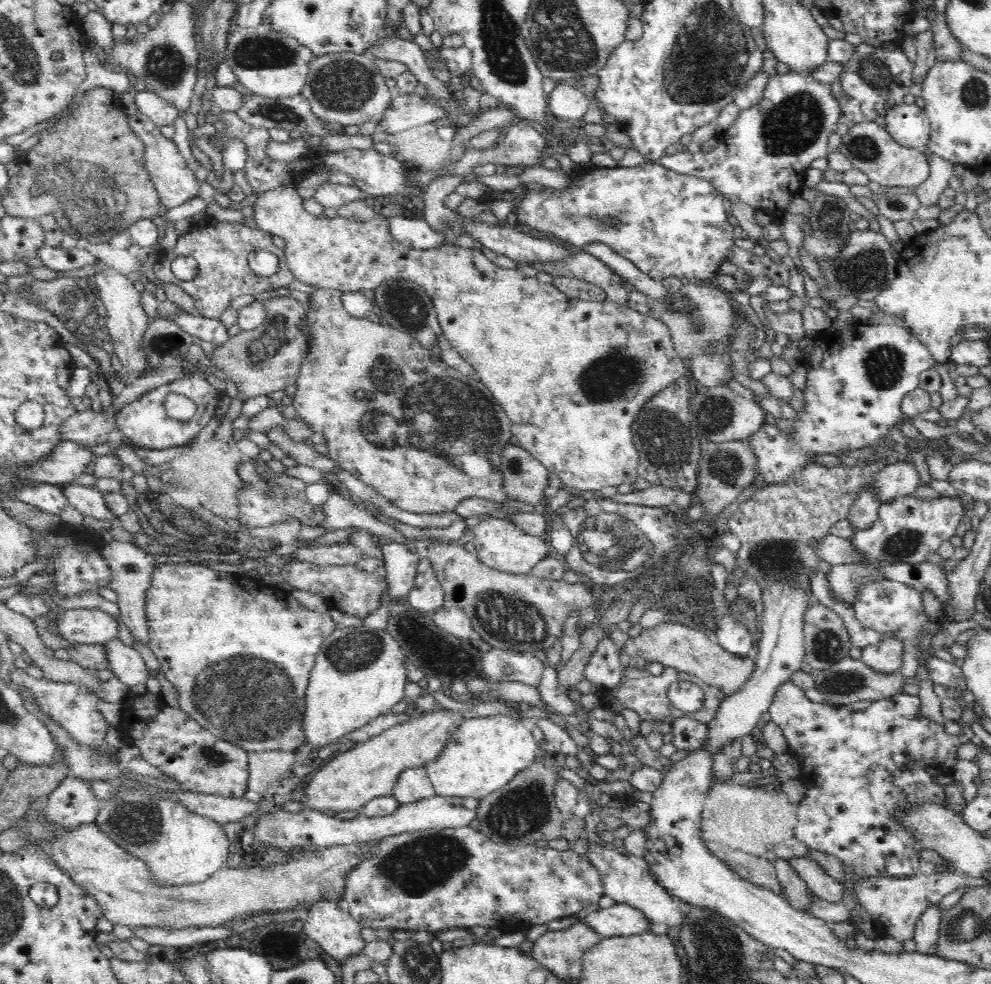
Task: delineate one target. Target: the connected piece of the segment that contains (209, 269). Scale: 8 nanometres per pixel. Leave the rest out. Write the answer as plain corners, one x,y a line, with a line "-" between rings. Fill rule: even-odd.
213,216
196,218
189,231
178,236
176,244
163,250
158,256
153,271
161,282
176,284
186,290
195,301
195,308
201,316
220,320
223,312
231,305
231,301
242,295
255,295
280,286
288,286
295,281
285,257
285,249
272,243
271,235
263,230
256,230
245,222
217,220
-
258,249
268,249
278,255
279,270
272,277
260,277
250,268
248,255
-
177,256
191,256
199,265
198,276
186,282
176,278
172,272
172,260

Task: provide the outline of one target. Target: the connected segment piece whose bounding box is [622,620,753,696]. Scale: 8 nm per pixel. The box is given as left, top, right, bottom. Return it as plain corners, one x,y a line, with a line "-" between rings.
683,620
663,621
652,628
642,629
639,636
630,637
622,648
622,654
644,658
648,663
660,662
682,673
701,678
712,686
722,687
726,696
737,691
753,671
753,656
740,656
728,651
711,634
687,624

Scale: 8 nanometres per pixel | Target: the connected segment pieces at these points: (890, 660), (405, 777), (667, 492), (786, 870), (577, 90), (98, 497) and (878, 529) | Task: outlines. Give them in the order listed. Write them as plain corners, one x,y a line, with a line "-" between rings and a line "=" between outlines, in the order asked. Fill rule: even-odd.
883,632
876,644
869,644
862,649
861,659
878,671
898,671
902,666
905,643
896,633
=
420,767
405,771
399,777
392,796
397,800
398,806
412,805
414,802
435,796
435,789
426,768
=
651,485
649,488
639,491
633,490
628,494
617,493
609,499
617,502
618,504
636,504
640,506
660,508
675,502
675,498
678,493
680,493
680,490
677,488
666,488
662,485
=
778,859
775,861
775,871
778,882
782,887
782,898
794,910
812,914
812,902
814,894
807,888
806,883
789,866
787,860
=
557,83
547,95
548,113
554,118
576,120
586,114
588,98
580,86
=
67,483
62,489
67,504
74,506
80,513
98,520
115,520
105,505
104,493
100,492
96,486
=
908,496
906,498
896,498
888,504
882,503
879,506
877,517
867,526
857,530
851,536
851,545
856,549
856,553
860,555
860,560
851,563
838,563
832,565
827,575
829,584
829,592
831,596
839,602
845,604
849,608
854,608
854,604
860,600
860,594
864,590
864,586
872,584
875,578
883,578
883,574
879,577
876,573
884,570
884,562
892,564
898,562
906,562
916,564
927,561
927,556
938,552
938,548
942,542
949,540
954,534
956,527
963,517
963,508
958,497
938,497
921,499
916,496

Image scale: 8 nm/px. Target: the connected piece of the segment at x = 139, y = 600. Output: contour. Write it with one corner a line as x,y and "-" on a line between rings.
113,539
109,543
105,543
103,550
101,550
107,558
114,578
110,582
109,588
116,592
118,599
117,604
120,610
119,622
128,626
131,634
136,642
148,645
148,613
146,613
146,594
152,586
152,578
154,572
158,570
158,562
154,560
155,556
146,553
134,543
122,542

